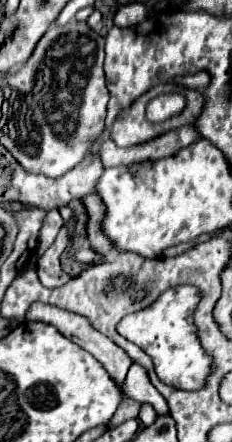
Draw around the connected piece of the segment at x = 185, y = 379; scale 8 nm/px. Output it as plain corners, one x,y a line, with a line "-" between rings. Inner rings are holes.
190,285
172,287
172,289
164,291
148,307
126,315
118,323
118,333
122,337
126,337
128,341
136,343
142,351
146,351
152,357
156,375
160,377
160,381
166,385
172,385
172,387
186,389
186,391
200,389
204,385
206,375
212,369
212,359
204,353
204,349
198,341
198,335
196,335
194,321
192,321
192,313
194,313
198,301
200,301
200,293
196,287
190,287
-
182,323
188,325
184,333
182,333

